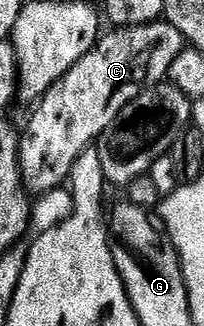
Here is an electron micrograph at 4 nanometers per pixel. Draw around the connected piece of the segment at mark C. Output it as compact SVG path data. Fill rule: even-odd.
M164 21L110 32L110 35L109 32L102 34L91 53L51 85L40 103L32 108L33 116L25 131L23 127L20 132L17 156L21 182L34 196L64 188L75 161L79 161L79 153L96 144L111 121L115 121L127 104L150 86L151 80L154 84L166 82L171 61L175 61L187 46L183 33Z

